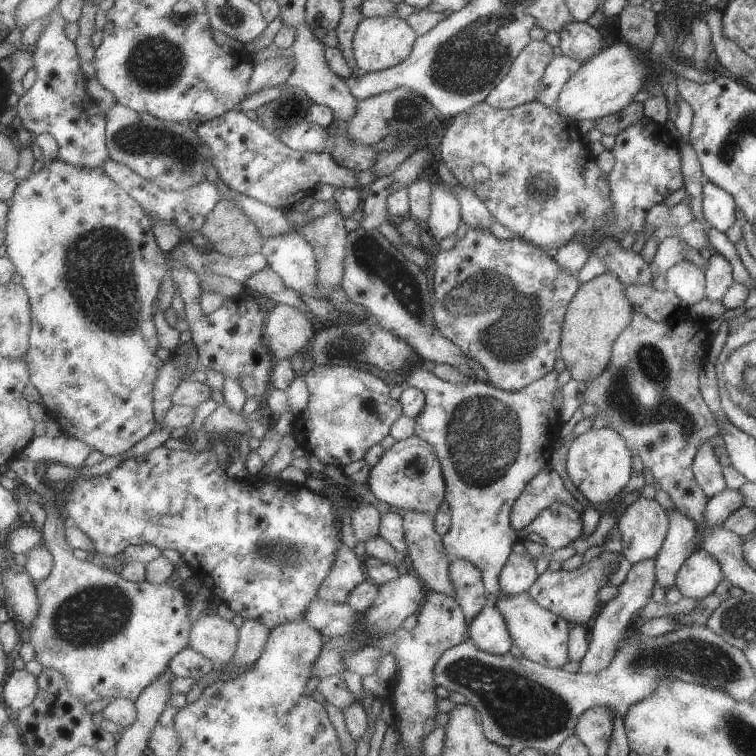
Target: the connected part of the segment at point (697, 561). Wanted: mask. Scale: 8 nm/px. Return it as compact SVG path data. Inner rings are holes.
M699 548L682 564L676 577L675 587L683 596L699 600L714 593L716 586L724 578L716 558Z

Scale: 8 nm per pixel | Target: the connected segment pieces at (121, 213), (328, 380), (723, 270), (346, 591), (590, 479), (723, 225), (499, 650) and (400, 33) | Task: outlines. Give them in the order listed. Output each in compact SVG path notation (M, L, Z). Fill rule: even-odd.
M64 159L46 162L46 166L30 175L26 182L19 184L16 196L11 200L7 246L9 256L15 261L24 285L31 293L34 326L31 332L31 347L26 360L31 365L32 383L43 397L43 406L61 427L63 434L85 440L106 456L118 456L132 450L138 442L156 430L157 416L154 408L154 388L160 378L160 370L166 362L158 357L162 348L159 328L156 324L154 304L160 294L162 280L170 274L169 253L161 246L154 228L152 217L144 210L136 197L124 186L120 186L105 168L84 168L68 164Z
M320 364L306 373L306 380L311 392L310 406L304 414L296 416L294 432L306 452L310 455L314 454L324 465L333 465L344 470L353 462L364 459L372 446L384 442L388 436L392 435L396 422L405 414L402 401L394 399L394 396L390 394L392 392L390 384L368 370L350 365L324 366Z
M721 254L710 257L710 265L705 269L706 300L720 302L724 293L735 283L730 261Z
M342 542L338 562L321 588L320 600L349 604L352 592L368 580L365 558Z
M610 427L592 429L578 435L567 444L566 471L576 488L582 492L586 500L599 506L608 504L626 486L632 476L632 452L624 438Z
M704 179L702 191L702 208L705 220L720 232L726 232L737 224L734 215L736 203L733 196L713 182Z
M489 604L486 610L472 622L471 638L486 652L506 656L516 644L504 613L497 605Z
M398 15L388 18L367 17L358 28L355 36L355 52L357 60L365 73L382 72L383 70L398 66L408 60L415 51L419 33L408 22Z

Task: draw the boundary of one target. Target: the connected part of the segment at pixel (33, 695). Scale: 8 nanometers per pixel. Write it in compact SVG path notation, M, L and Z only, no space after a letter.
M15 670L4 689L3 700L16 711L23 711L36 702L40 693L39 676L23 670Z

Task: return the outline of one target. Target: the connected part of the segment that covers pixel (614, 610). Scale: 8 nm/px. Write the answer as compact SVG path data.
M650 558L650 560L642 560L642 562L633 564L628 571L625 581L619 586L615 598L604 604L599 616L596 618L596 622L594 622L589 648L584 658L579 662L580 671L588 674L596 674L596 672L606 670L610 666L611 660L618 650L618 644L620 644L620 640L624 636L624 630L627 630L634 616L652 598L652 590L657 582L655 562L656 560L654 558Z

